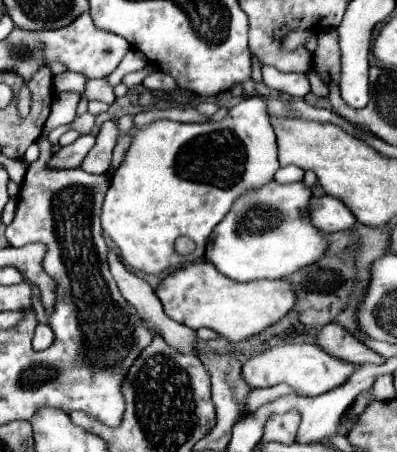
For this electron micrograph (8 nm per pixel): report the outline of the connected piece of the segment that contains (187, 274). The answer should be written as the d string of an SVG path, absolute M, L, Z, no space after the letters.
M204 260L186 264L184 268L168 274L158 284L156 296L172 320L192 330L210 328L230 342L238 342L262 332L280 320L280 316L284 316L294 304L294 292L286 280L236 282L222 276L210 262Z

